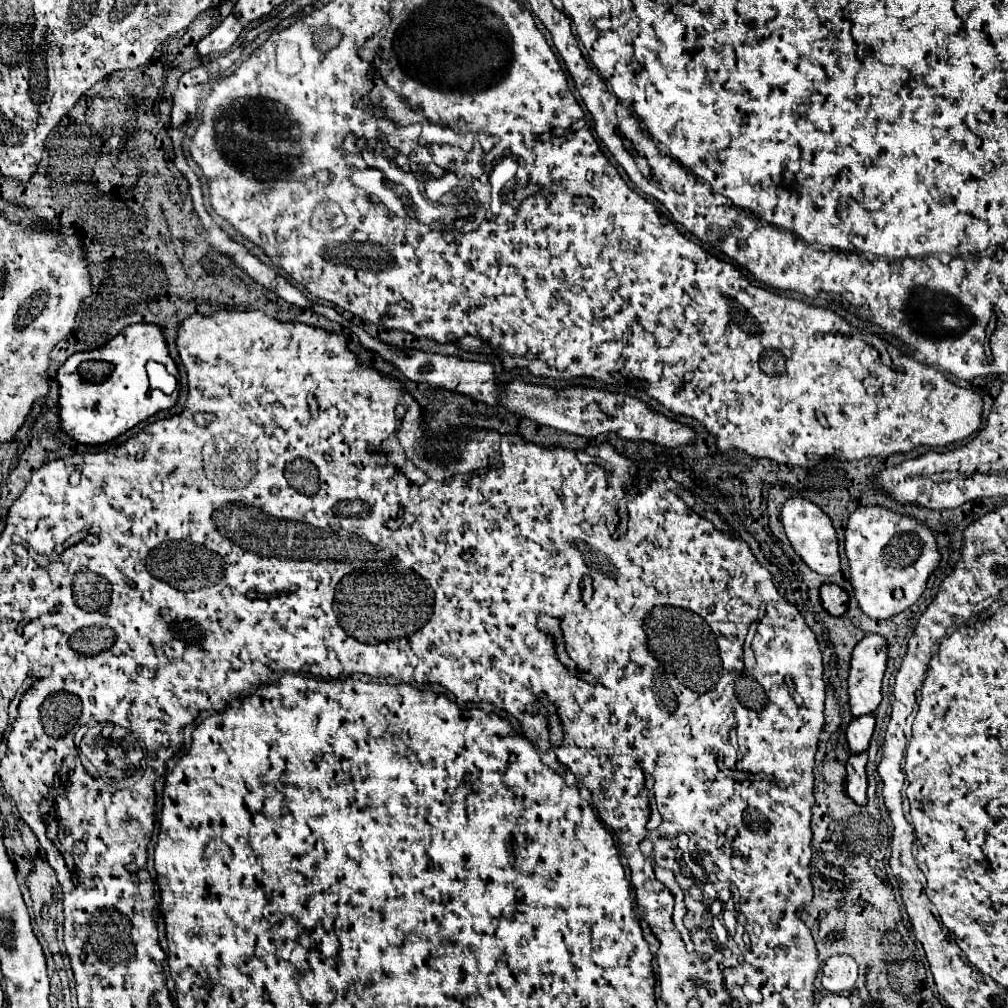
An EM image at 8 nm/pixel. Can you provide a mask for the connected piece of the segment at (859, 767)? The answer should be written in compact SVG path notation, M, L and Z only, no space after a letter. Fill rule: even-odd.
M866 753L860 755L850 755L848 763L846 763L846 791L852 797L854 803L858 805L866 805L866 787L868 787L868 779L866 779Z

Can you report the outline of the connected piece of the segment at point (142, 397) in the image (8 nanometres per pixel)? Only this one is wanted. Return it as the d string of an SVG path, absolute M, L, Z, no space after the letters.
M136 323L132 327L126 327L120 335L116 335L112 341L96 351L70 355L56 373L56 381L60 385L60 431L64 431L78 443L102 445L130 431L134 425L156 415L158 411L170 409L178 399L178 391L174 391L172 395L164 395L160 391L152 393L148 389L146 377L148 361L158 361L170 373L178 373L174 359L168 355L162 329L152 323Z

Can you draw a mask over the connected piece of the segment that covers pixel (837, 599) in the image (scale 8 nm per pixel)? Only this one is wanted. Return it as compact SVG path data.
M826 583L820 587L820 601L822 607L832 615L832 617L840 617L846 611L848 605L848 595L844 589L840 589L838 585Z

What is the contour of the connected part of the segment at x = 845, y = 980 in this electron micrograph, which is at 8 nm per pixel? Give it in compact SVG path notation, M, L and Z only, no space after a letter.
M834 955L822 967L822 985L830 993L850 991L856 983L858 967L850 955Z

